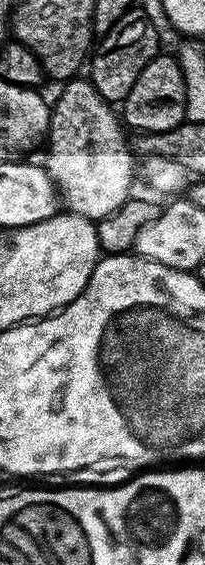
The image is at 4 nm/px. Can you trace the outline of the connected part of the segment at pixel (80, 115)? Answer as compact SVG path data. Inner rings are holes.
M71 80L64 85L61 98L51 107L51 129L45 142L45 146L48 146L45 169L53 180L62 205L70 213L85 216L98 224L105 216L117 212L117 208L121 208L121 204L132 197L131 181L137 178L137 158L123 130L125 126L116 107L103 99L91 81Z

